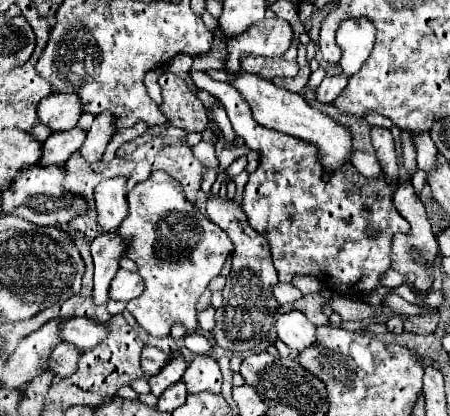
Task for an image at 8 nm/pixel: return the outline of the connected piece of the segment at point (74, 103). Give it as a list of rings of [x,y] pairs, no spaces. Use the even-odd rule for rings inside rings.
[[[53,92],[45,96],[37,108],[39,122],[47,124],[53,132],[75,128],[81,112],[83,112],[83,104],[79,96],[65,92]]]

